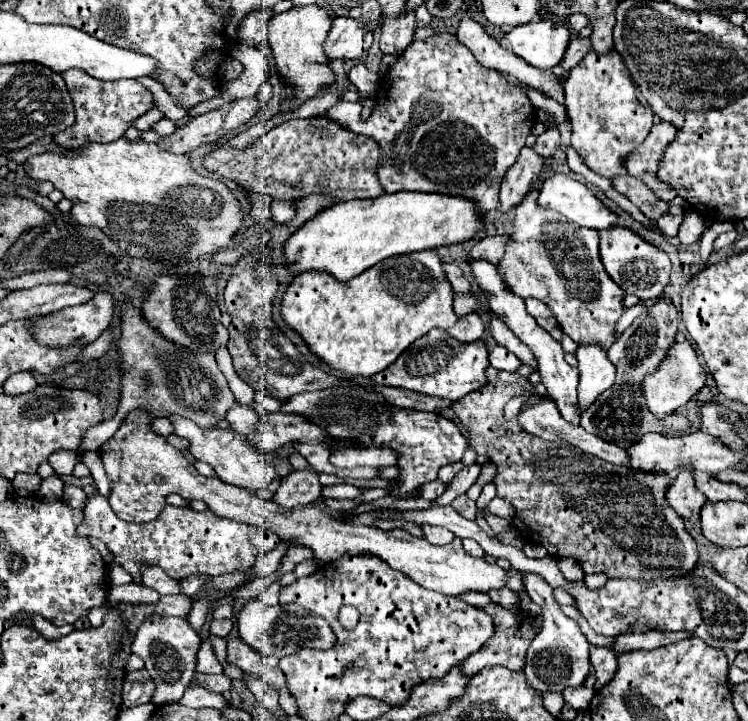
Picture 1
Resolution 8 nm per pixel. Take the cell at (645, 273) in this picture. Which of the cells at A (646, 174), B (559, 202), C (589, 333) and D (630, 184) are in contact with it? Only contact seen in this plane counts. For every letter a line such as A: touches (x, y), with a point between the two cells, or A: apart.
A: apart
B: touches (607, 228)
C: touches (605, 268)
D: apart

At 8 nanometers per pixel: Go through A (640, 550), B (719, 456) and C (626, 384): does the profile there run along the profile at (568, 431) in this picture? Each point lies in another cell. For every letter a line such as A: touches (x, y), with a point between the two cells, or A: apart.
A: touches (544, 439)
B: touches (625, 457)
C: touches (601, 436)

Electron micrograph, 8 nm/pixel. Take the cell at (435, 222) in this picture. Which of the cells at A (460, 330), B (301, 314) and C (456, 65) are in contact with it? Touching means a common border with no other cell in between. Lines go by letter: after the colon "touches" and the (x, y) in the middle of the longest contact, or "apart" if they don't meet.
A: apart
B: touches (365, 271)
C: touches (437, 193)

